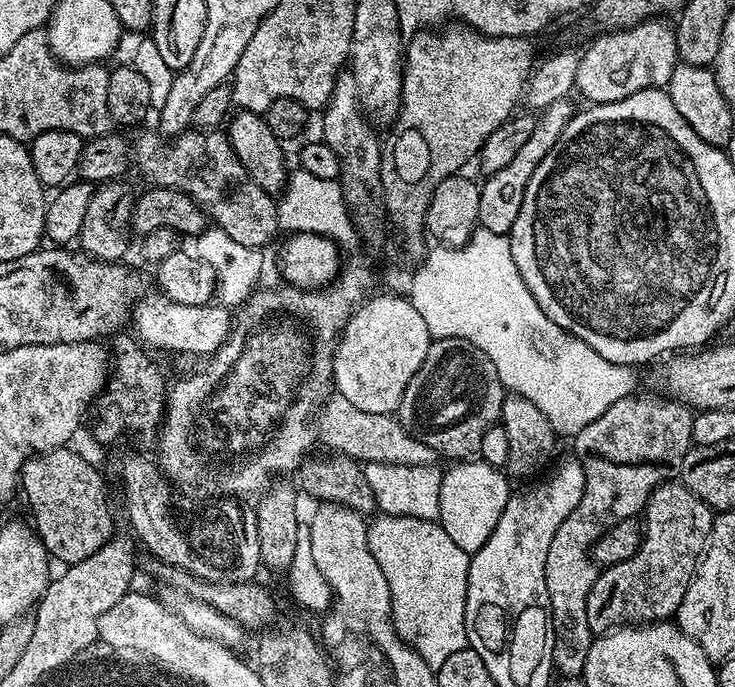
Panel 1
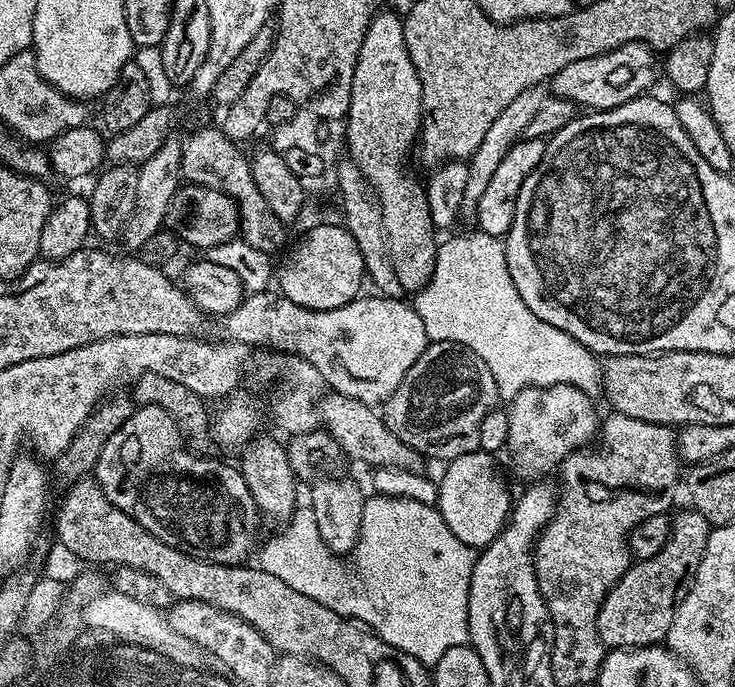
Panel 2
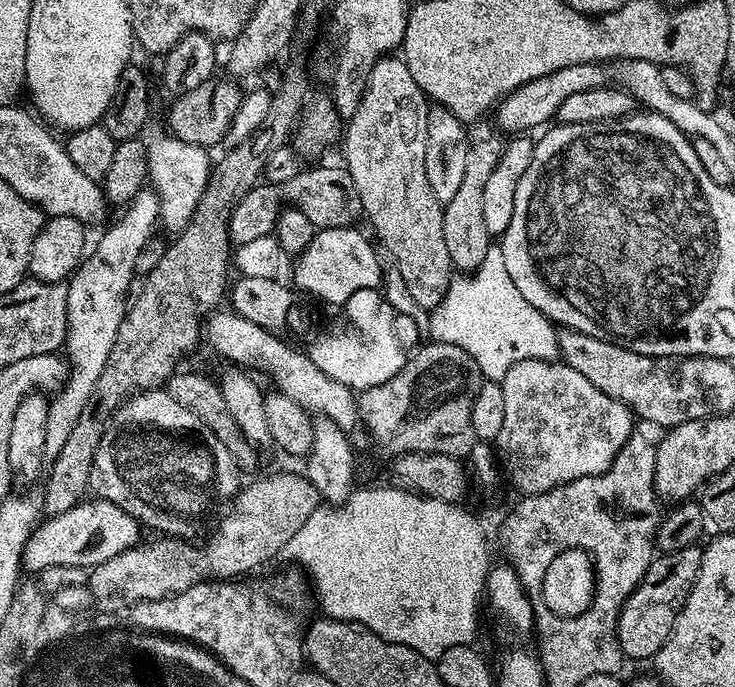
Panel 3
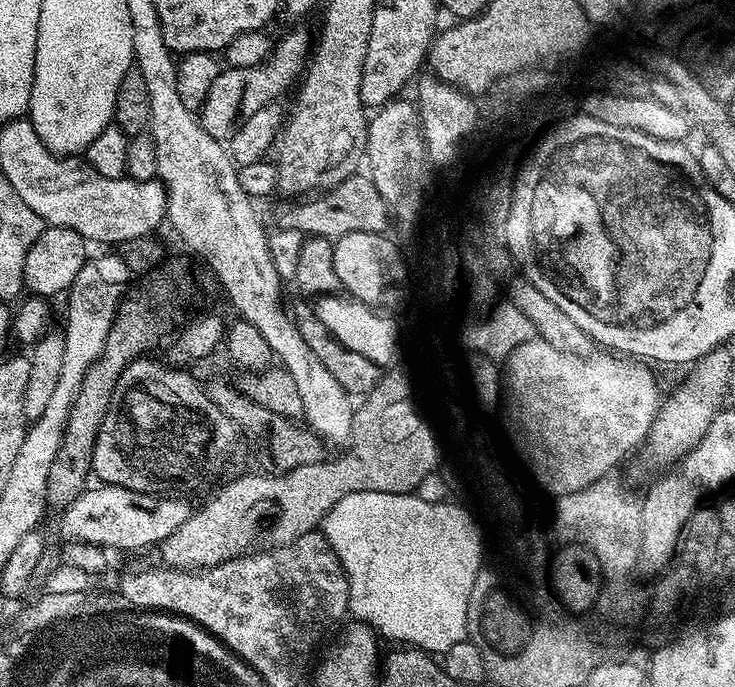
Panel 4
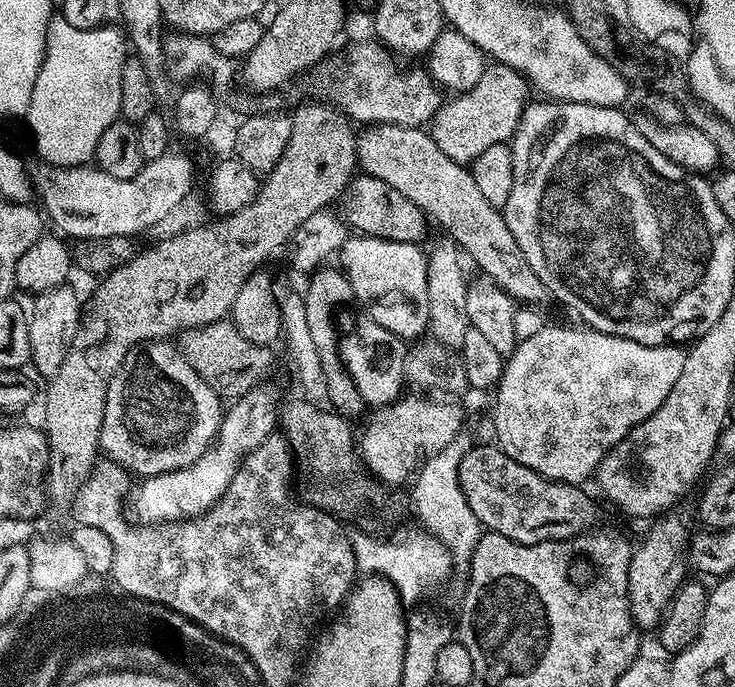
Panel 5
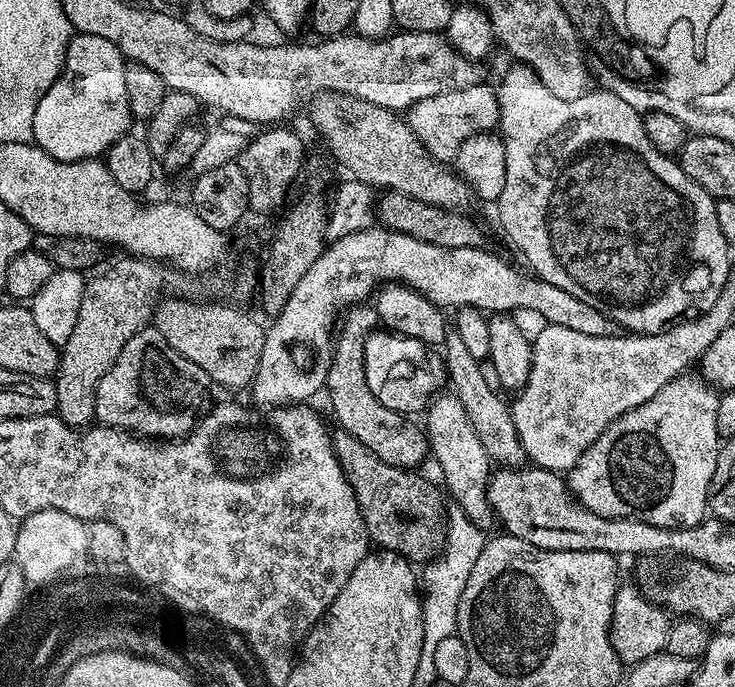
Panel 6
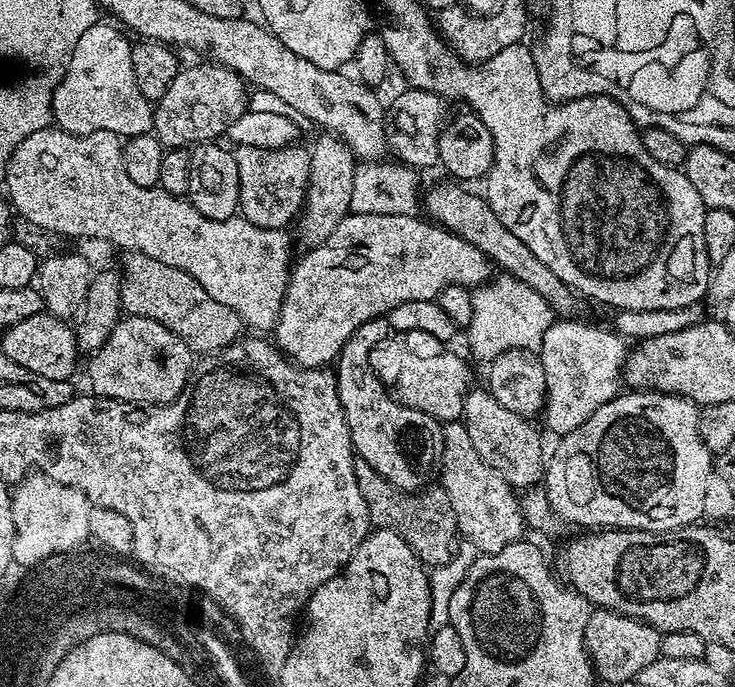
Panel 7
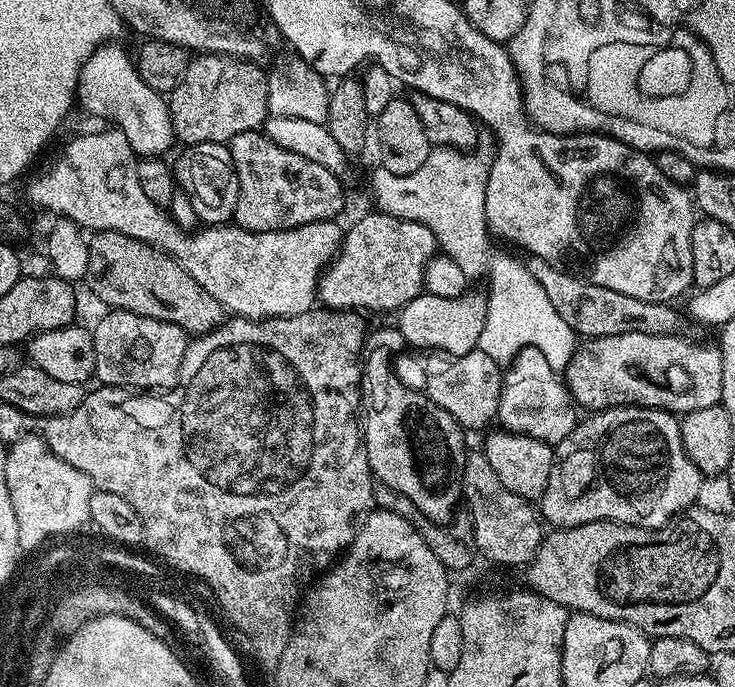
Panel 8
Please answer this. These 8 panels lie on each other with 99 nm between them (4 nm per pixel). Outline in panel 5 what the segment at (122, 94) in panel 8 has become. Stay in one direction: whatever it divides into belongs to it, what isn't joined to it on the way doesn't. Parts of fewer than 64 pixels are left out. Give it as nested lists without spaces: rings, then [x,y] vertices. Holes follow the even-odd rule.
[[[53,18],[48,21],[48,37],[46,38],[46,50],[44,51],[44,61],[38,70],[38,78],[34,82],[34,94],[30,94],[30,106],[26,123],[32,131],[32,140],[36,143],[36,148],[40,151],[39,159],[45,164],[51,164],[57,168],[74,168],[84,166],[96,155],[98,138],[106,134],[108,127],[120,116],[120,103],[122,102],[122,66],[126,59],[126,36],[123,31],[119,32],[119,27],[105,26],[102,28],[75,28],[70,26],[62,18]]]

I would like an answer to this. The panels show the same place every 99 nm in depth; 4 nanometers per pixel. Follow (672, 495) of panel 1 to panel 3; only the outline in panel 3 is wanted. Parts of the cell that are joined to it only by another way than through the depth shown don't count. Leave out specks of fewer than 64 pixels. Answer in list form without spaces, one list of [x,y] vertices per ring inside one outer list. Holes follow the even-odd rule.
[[[693,546],[677,552],[665,552],[653,559],[652,565],[625,599],[616,618],[616,637],[620,650],[629,661],[651,661],[676,625],[678,614],[692,592],[696,572],[700,568],[701,549]]]

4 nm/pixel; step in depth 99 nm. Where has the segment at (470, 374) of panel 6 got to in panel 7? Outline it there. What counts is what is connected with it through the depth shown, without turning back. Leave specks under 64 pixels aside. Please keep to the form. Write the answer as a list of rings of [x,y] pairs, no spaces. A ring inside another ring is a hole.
[[[476,386],[466,398],[462,420],[468,425],[468,433],[478,454],[482,454],[482,458],[486,458],[486,462],[490,462],[513,489],[527,490],[543,481],[546,452],[544,456],[544,444],[531,419],[514,414],[514,410],[506,410],[487,387]]]

